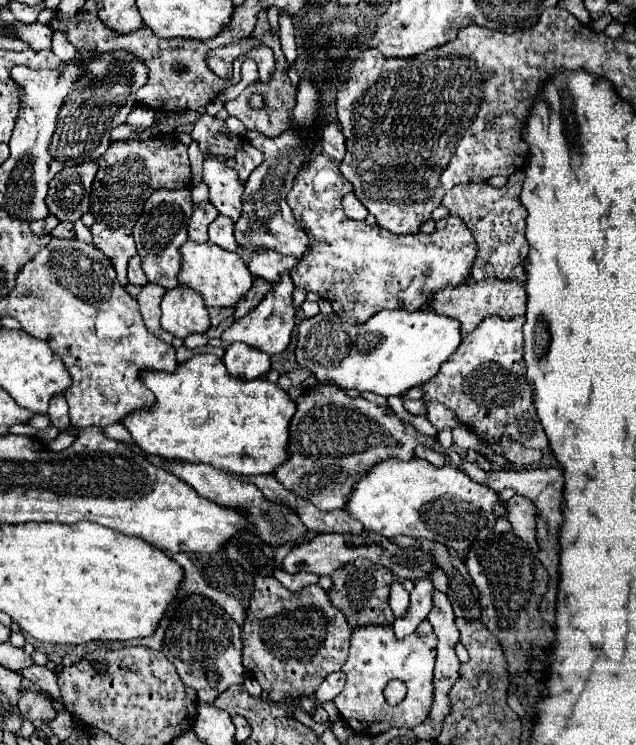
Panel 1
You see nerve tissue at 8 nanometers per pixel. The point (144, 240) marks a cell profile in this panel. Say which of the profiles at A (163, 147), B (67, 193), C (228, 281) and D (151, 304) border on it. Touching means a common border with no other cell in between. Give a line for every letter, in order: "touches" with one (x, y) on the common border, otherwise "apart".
A: touches (143, 209)
B: apart
C: touches (179, 261)
D: touches (157, 284)

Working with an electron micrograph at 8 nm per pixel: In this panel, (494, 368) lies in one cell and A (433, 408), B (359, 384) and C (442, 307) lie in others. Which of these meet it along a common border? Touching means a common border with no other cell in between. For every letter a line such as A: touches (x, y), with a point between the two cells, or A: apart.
A: touches (446, 407)
B: touches (445, 362)
C: touches (492, 315)

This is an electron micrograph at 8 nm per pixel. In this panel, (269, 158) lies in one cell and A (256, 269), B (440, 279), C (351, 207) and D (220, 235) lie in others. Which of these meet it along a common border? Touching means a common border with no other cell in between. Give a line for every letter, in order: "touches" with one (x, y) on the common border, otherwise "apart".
A: touches (277, 252)
B: touches (309, 241)
C: apart
D: touches (235, 236)

